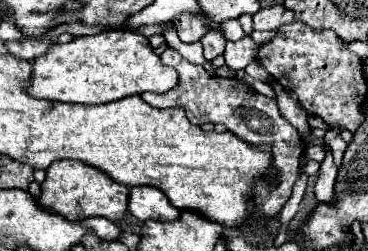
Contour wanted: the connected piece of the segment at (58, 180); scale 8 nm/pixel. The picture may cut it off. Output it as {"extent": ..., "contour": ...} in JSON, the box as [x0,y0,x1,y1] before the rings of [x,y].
{"extent":[38,160,128,222],"contour":[[[56,160],[46,170],[46,180],[40,184],[40,198],[38,202],[68,220],[84,220],[88,216],[104,216],[112,222],[120,220],[126,212],[128,204],[128,186],[114,182],[104,172],[90,168],[88,164],[76,160]]]}

